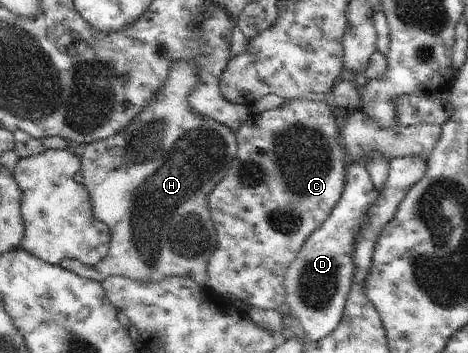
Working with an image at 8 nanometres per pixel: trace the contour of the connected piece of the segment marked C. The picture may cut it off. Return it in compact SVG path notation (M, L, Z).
M292 97L278 109L251 114L236 131L236 157L228 174L212 191L209 209L217 232L216 249L208 263L208 288L215 295L253 307L280 310L286 299L284 277L298 251L328 219L346 187L350 162L337 115L325 101Z

